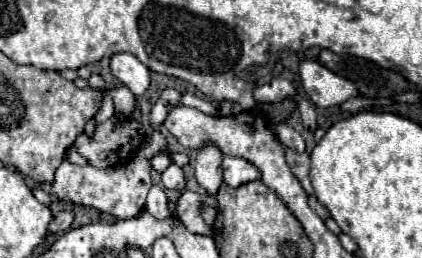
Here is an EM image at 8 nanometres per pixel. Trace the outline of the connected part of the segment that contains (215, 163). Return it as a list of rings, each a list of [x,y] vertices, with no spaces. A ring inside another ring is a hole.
[[[206,144],[198,150],[196,156],[196,180],[200,186],[204,186],[208,190],[208,194],[214,194],[218,190],[218,186],[222,184],[222,150],[214,144]]]

